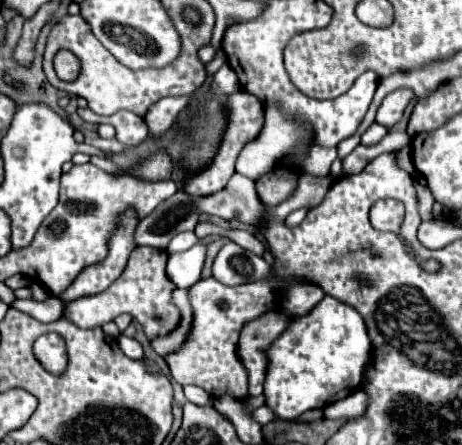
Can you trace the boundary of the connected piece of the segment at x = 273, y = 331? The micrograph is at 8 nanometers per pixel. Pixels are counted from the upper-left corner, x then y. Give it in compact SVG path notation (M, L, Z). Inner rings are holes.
M268 312L260 318L260 322L256 318L240 333L237 354L248 370L250 384L264 386L268 366L266 352L272 346L274 338L278 338L290 326L290 320L290 314Z

